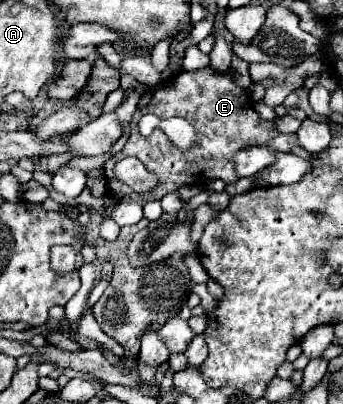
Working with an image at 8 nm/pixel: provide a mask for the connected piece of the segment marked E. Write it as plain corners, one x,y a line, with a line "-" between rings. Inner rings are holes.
203,67
197,71
181,71
175,77
171,77
171,83
163,85
153,93
153,99
149,101
149,105
145,105
135,113
131,123
131,137
121,151
121,157
137,157
147,167
149,173
157,175
159,185
151,193
129,193
129,185
121,183
113,175
117,157
109,159
103,171
109,177
107,179
109,191
117,201
125,201
131,197
133,201
143,205
145,201
161,199
163,195
175,191
177,185
201,185
213,179
223,179
225,185
237,183
239,175
235,173
235,155
241,149
265,145
277,135
279,135
279,129
275,121
261,121
261,117
257,115
257,111
249,101
249,93
241,89
229,73
219,73
211,67
-
145,113
157,113
161,119
177,117
185,113
185,119
189,119
189,123
197,131
195,147
191,147
189,151
179,151
169,141
169,137
165,137
161,129
155,129
149,137
141,137
141,133
137,131
137,123

